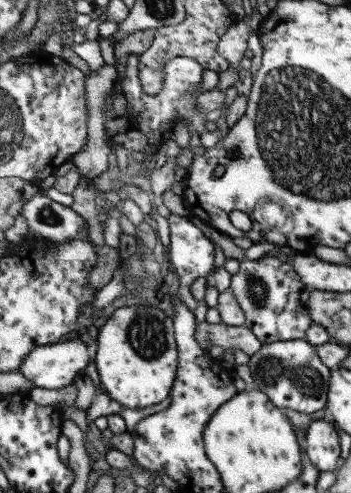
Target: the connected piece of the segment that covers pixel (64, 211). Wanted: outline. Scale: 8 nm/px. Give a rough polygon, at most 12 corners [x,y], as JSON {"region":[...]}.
{"region":[[36,192],[19,209],[27,237],[51,243],[86,237],[69,206]]}

